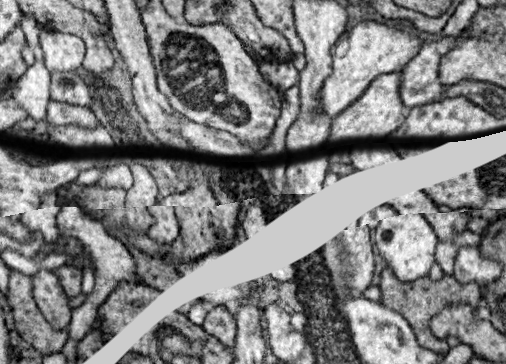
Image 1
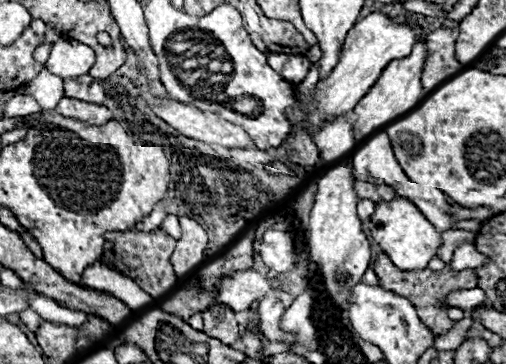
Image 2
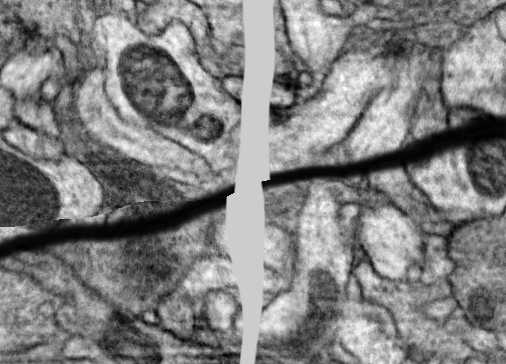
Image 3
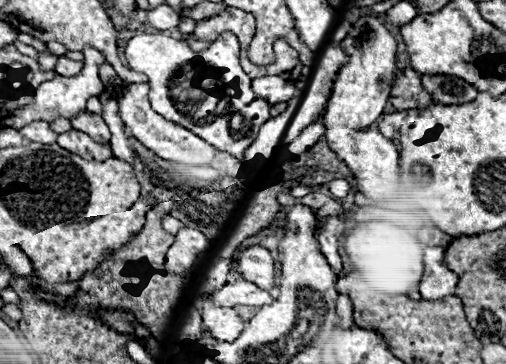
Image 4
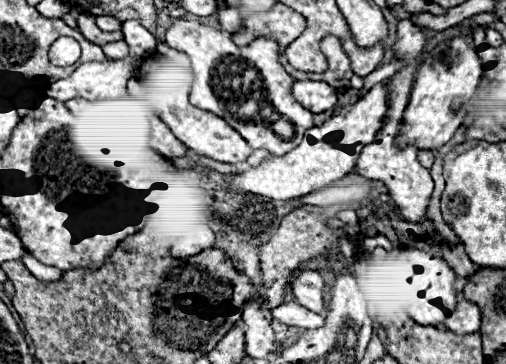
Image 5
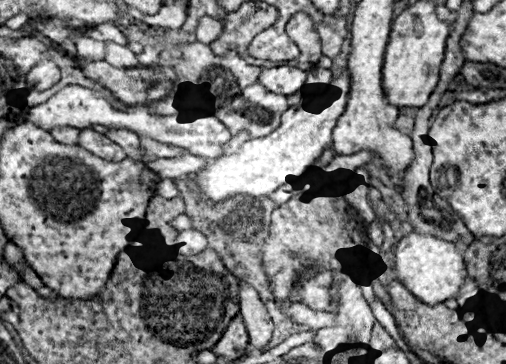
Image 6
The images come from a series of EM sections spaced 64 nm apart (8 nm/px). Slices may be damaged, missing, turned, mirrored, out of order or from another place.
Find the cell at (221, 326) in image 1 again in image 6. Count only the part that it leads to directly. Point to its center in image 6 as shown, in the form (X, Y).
(235, 341)

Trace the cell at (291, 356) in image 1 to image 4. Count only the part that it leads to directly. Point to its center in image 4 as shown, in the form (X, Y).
(223, 322)

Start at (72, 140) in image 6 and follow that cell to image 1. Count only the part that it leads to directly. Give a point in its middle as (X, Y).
(1, 116)

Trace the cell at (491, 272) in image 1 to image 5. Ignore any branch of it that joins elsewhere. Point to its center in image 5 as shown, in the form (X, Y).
(466, 321)

